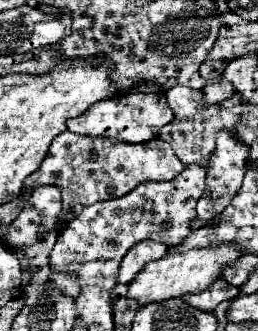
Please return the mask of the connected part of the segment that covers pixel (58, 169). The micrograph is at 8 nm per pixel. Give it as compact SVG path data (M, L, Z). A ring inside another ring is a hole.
M62 132L50 144L50 150L40 168L26 180L26 192L36 184L56 184L62 188L62 226L76 218L82 208L110 198L120 198L134 190L140 182L170 180L184 170L168 142L152 138L146 144L130 144L116 138L92 138L74 132Z

